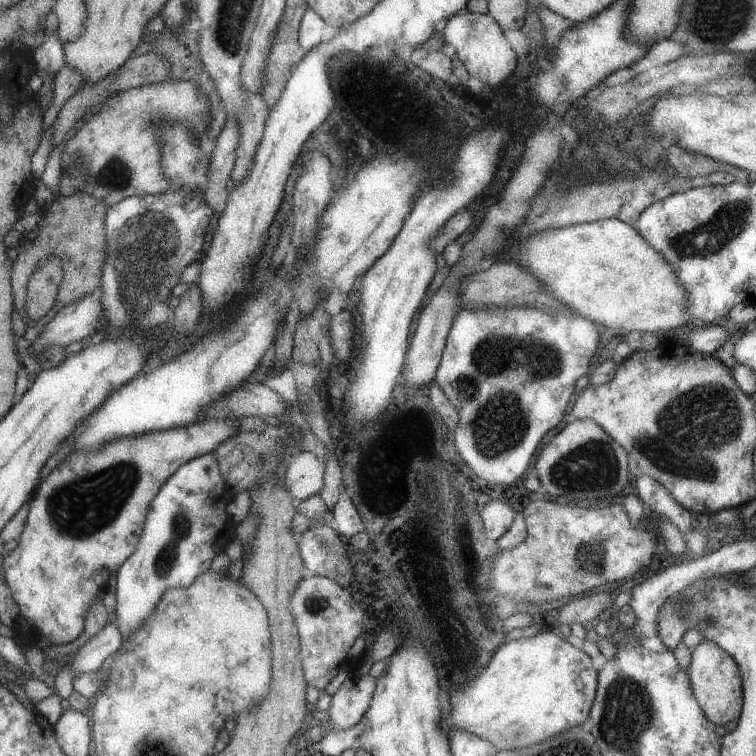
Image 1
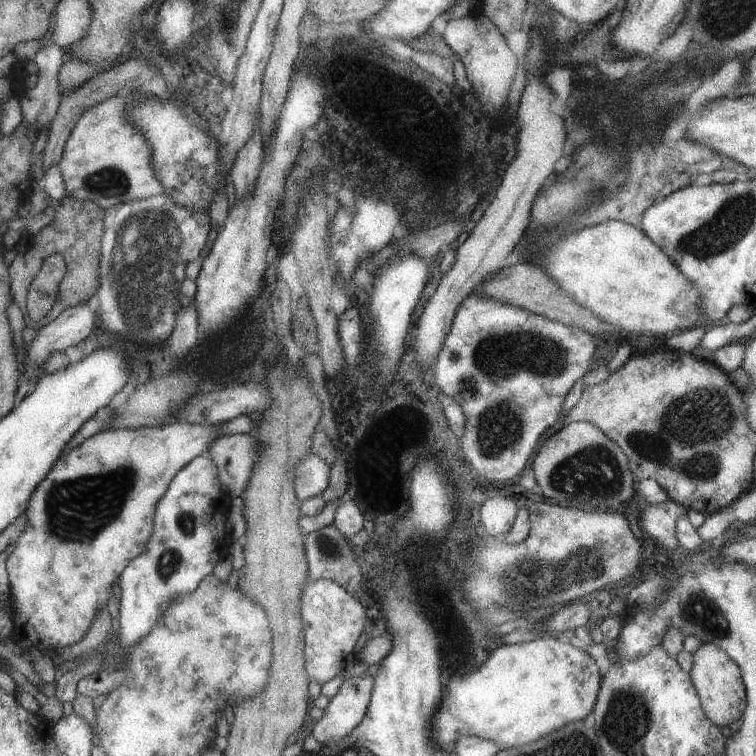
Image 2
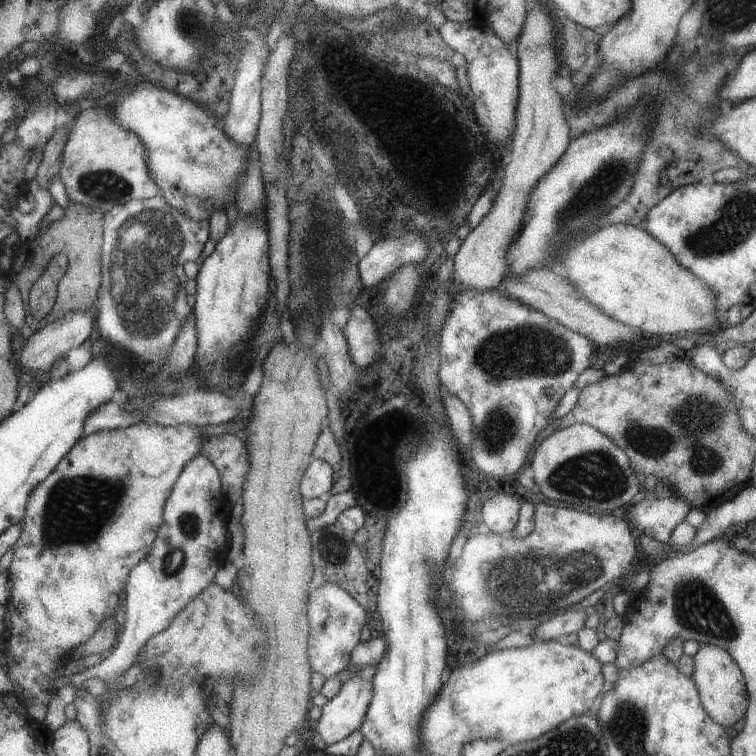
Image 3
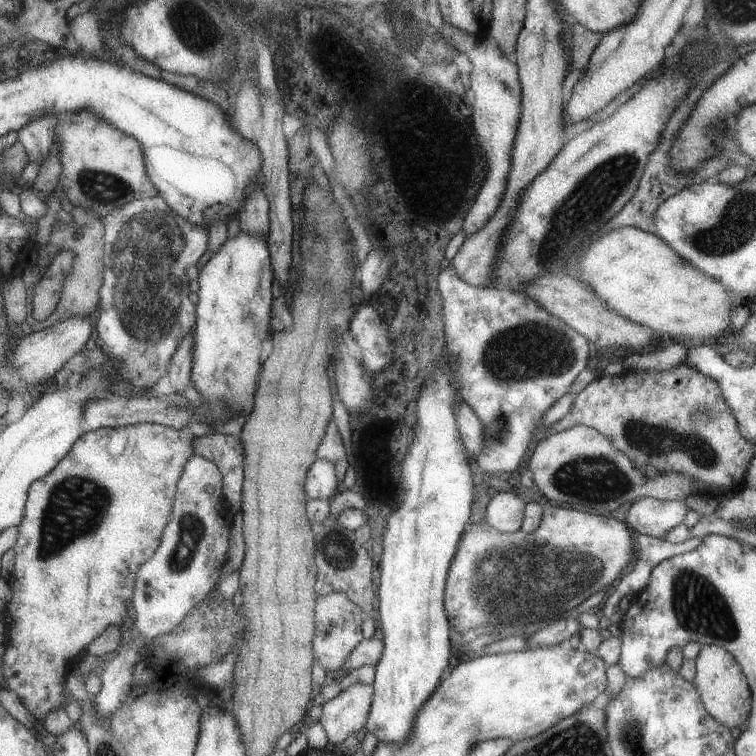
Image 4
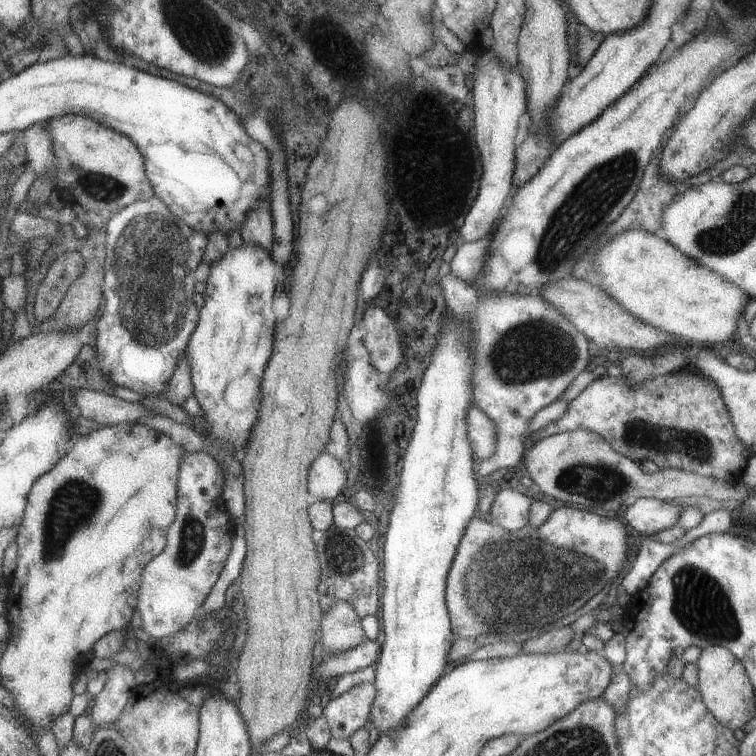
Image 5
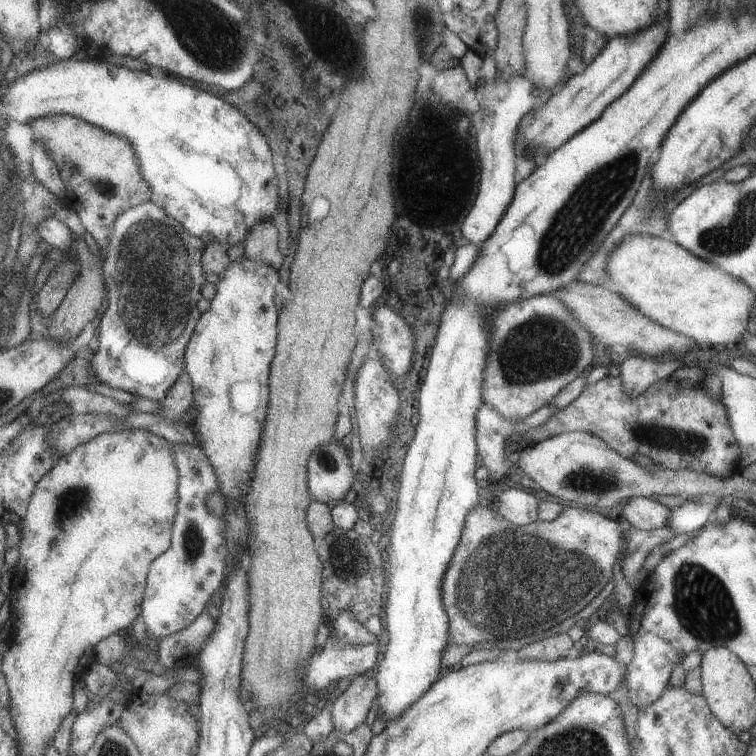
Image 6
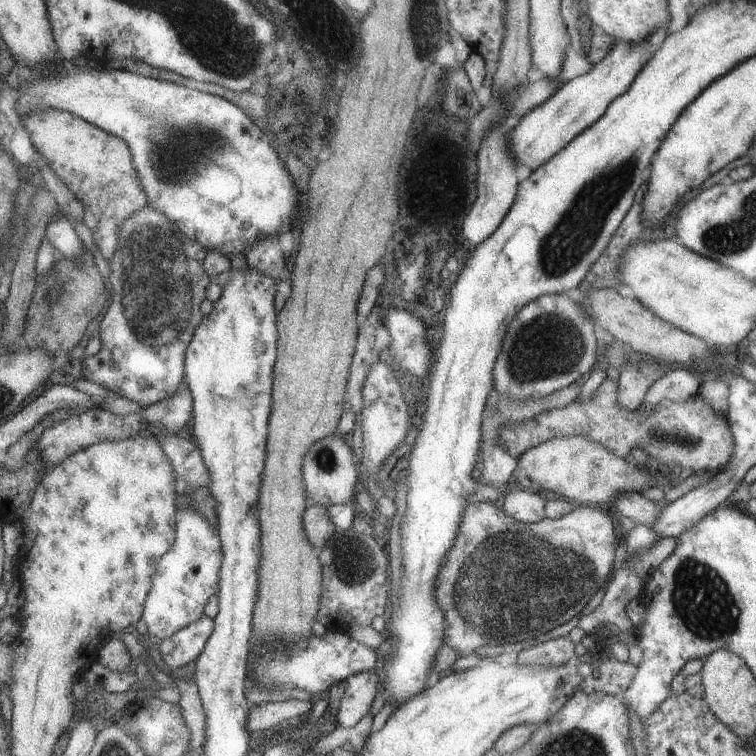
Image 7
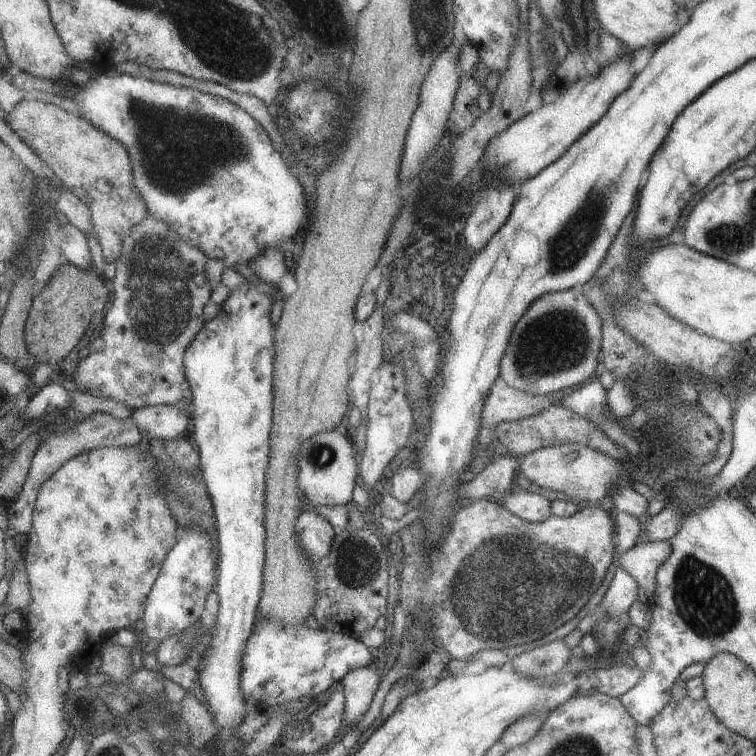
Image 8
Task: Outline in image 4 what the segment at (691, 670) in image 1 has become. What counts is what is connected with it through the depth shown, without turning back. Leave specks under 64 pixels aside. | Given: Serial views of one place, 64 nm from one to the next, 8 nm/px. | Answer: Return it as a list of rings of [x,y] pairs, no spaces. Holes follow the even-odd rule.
[[[711,644],[701,646],[694,662],[693,684],[698,690],[700,701],[707,710],[707,714],[728,729],[745,722],[751,710],[751,694],[747,680],[735,657],[725,649]]]

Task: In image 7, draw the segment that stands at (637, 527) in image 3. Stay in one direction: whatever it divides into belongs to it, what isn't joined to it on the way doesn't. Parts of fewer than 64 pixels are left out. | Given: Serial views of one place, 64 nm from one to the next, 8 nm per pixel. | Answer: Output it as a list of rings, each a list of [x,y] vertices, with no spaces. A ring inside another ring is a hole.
[[[623,492],[615,496],[615,508],[620,514],[626,516],[634,524],[651,526],[661,514],[662,506],[645,499],[639,492]]]

